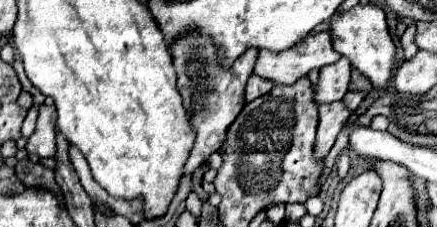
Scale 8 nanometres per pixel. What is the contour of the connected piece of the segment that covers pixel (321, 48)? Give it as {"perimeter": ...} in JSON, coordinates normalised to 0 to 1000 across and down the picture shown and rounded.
{"perimeter":[[[735,137],[684,181],[675,207],[629,233],[597,216],[584,286],[584,322],[643,374],[666,374],[689,339],[703,339],[712,304],[735,304],[748,278],[776,269],[780,242],[762,216],[757,145]]]}

